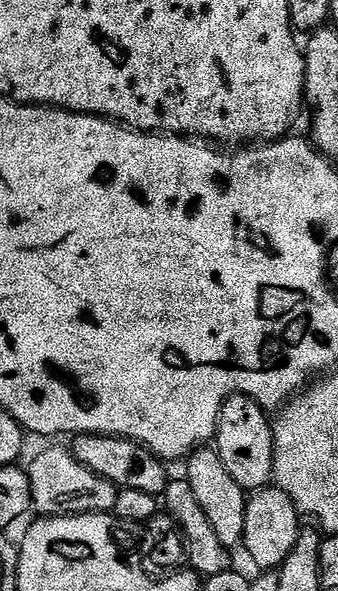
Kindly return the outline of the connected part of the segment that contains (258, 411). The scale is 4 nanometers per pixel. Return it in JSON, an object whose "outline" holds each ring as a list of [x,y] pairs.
{"outline":[[[229,396],[218,414],[218,426],[214,437],[215,450],[222,458],[222,466],[226,466],[230,478],[234,478],[234,482],[238,482],[238,486],[243,488],[245,493],[259,492],[261,488],[269,487],[273,483],[272,426],[273,421],[266,409],[249,396]]]}

